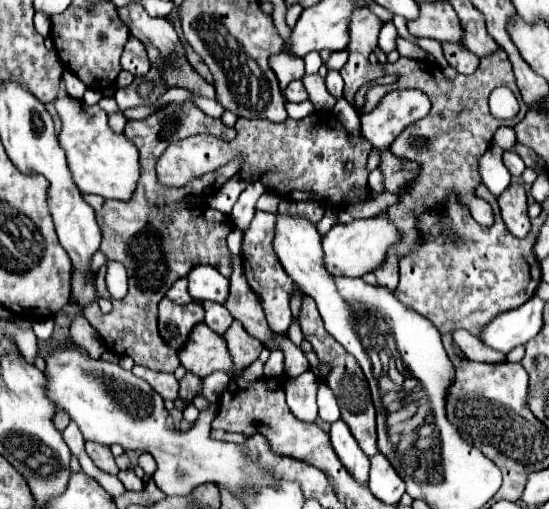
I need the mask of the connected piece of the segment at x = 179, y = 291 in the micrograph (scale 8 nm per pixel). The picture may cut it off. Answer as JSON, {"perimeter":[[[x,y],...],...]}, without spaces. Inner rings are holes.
{"perimeter":[[[183,277],[183,279],[175,281],[175,283],[167,289],[165,297],[167,297],[167,299],[171,299],[171,301],[175,301],[177,305],[187,305],[187,303],[191,303],[193,299],[191,299],[191,297],[189,297],[189,293],[187,293],[187,279]]]}

